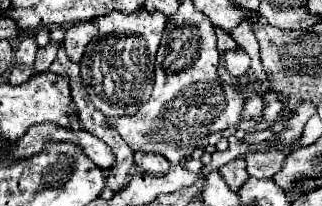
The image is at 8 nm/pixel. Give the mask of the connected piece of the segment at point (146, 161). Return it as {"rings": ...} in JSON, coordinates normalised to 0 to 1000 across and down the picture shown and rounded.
{"rings":[[[425,743],[419,752],[419,791],[432,801],[438,830],[481,840],[481,850],[506,850],[531,811],[531,791],[506,752],[494,752],[494,743]]]}

